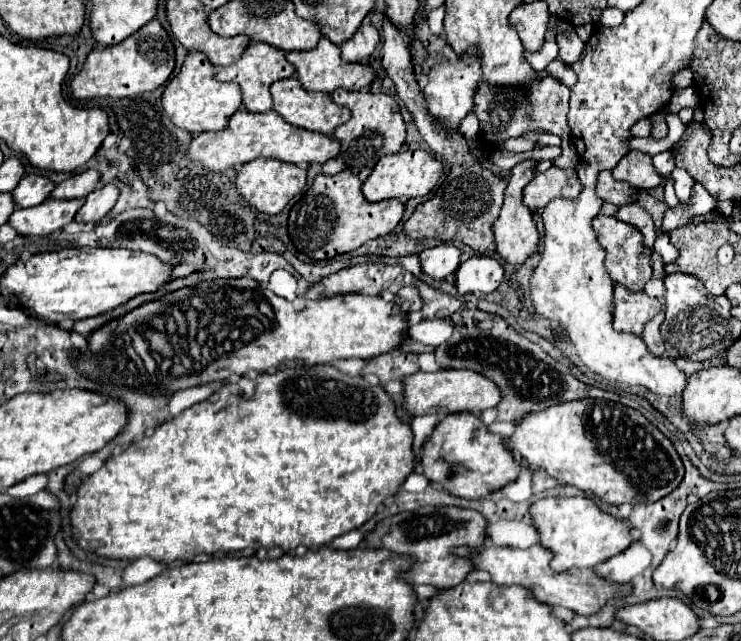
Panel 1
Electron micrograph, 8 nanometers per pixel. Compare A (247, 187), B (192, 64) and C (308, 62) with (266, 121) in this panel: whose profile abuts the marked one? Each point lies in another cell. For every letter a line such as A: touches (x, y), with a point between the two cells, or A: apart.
A: touches (274, 159)
B: touches (219, 129)
C: apart

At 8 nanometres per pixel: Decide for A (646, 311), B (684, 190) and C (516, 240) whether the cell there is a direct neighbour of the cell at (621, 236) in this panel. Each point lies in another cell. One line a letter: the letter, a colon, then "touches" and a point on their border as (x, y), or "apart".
A: touches (627, 287)
B: apart
C: apart

